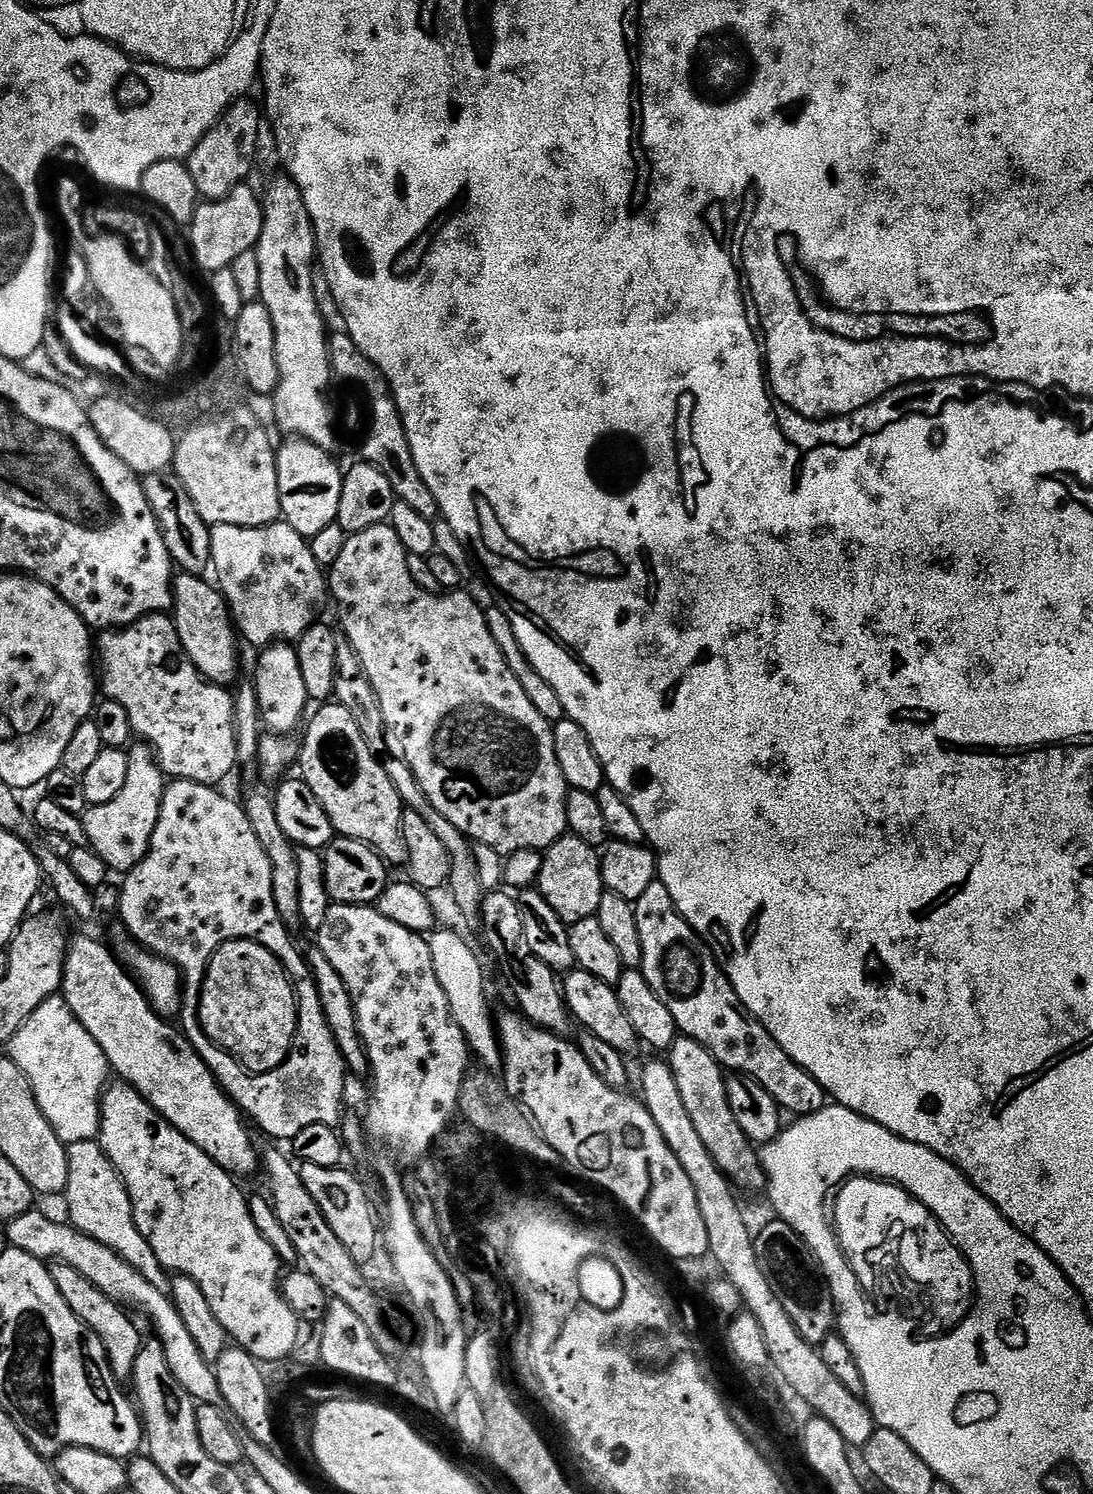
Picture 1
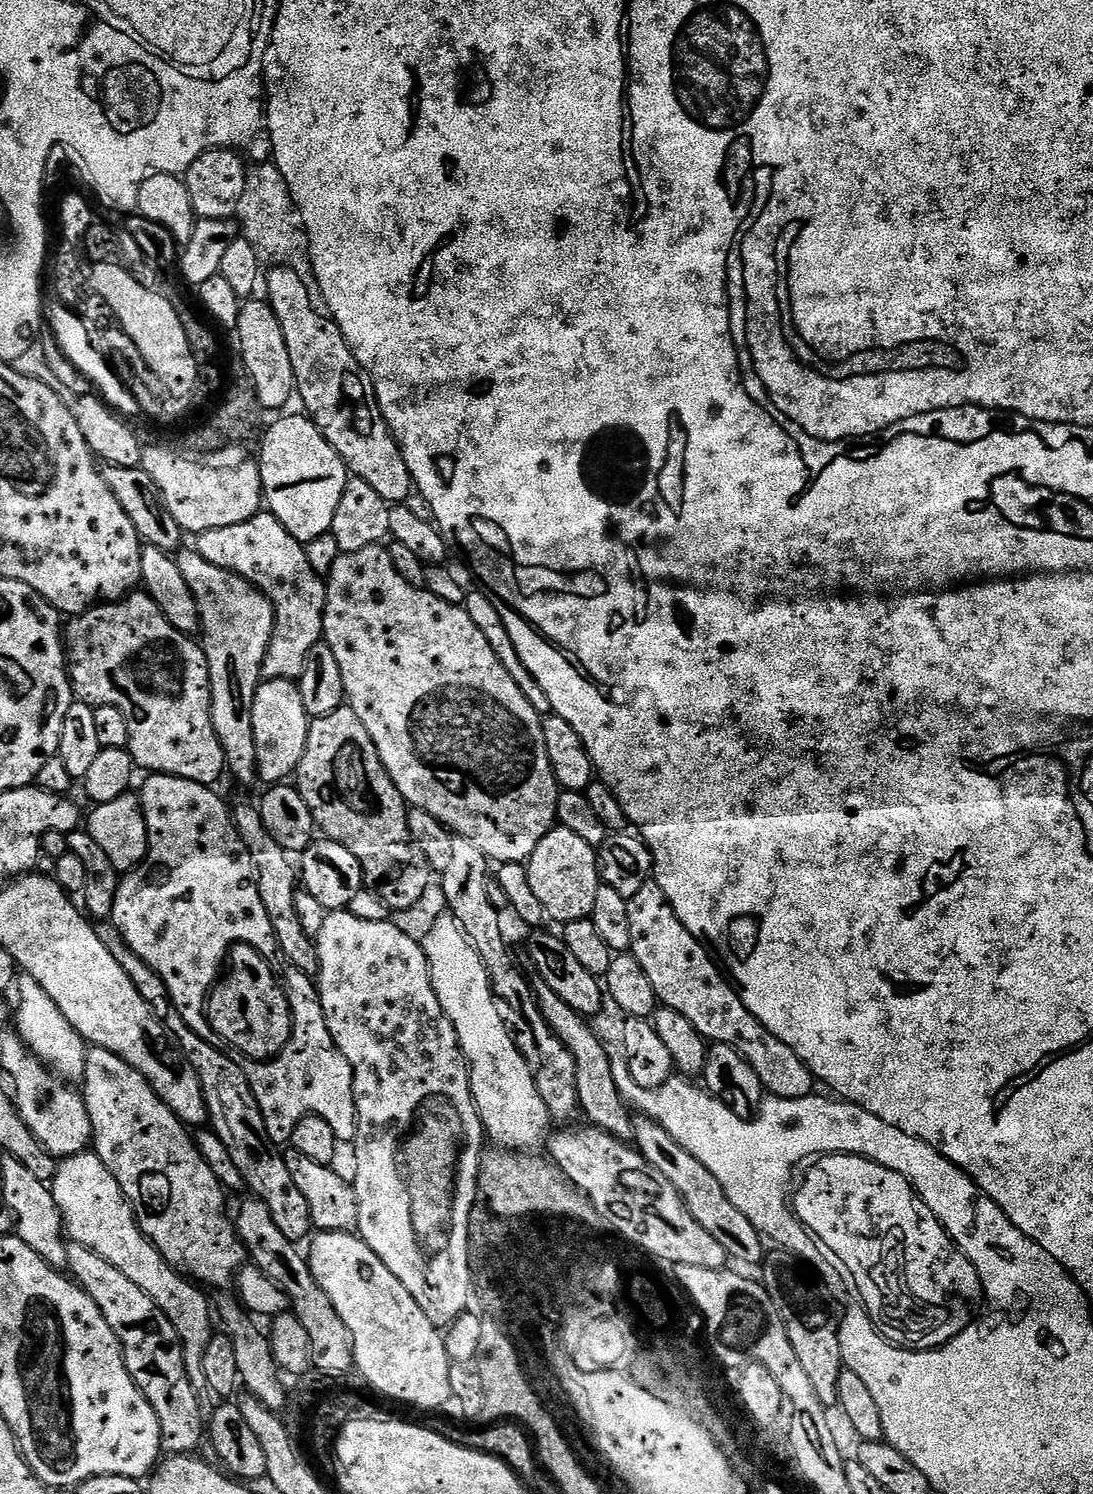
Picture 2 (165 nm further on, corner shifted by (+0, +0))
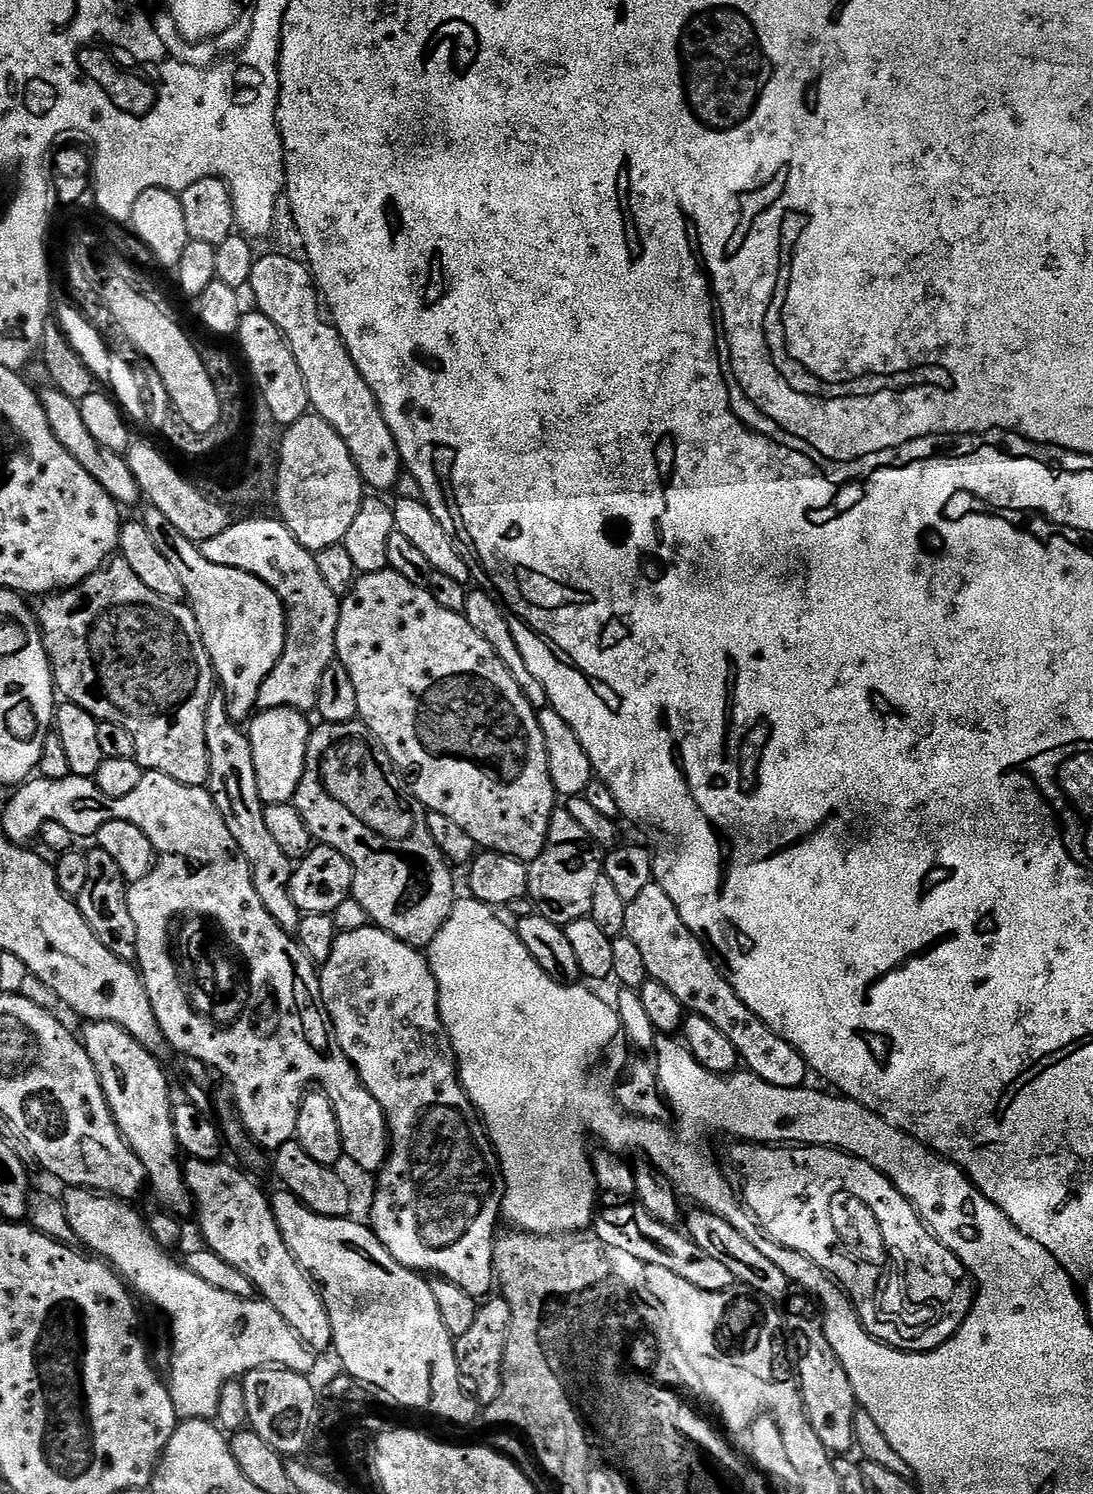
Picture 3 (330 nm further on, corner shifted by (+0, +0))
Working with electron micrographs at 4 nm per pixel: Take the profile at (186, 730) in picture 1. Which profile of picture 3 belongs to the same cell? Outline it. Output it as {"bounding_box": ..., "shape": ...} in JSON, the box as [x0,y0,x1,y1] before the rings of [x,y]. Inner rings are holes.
{"bounding_box":[38,558,214,788],"shape":[[[113,558],[90,574],[81,584],[75,584],[73,588],[65,588],[55,594],[49,594],[39,601],[38,619],[40,621],[40,633],[44,639],[44,649],[48,655],[48,661],[52,663],[52,678],[58,689],[59,695],[69,704],[82,706],[97,722],[118,722],[134,734],[134,750],[136,760],[142,767],[150,772],[161,772],[170,778],[174,778],[183,784],[189,784],[195,788],[207,785],[210,770],[208,761],[208,747],[206,746],[206,710],[214,691],[214,673],[210,654],[206,654],[206,646],[202,642],[202,634],[198,630],[198,622],[194,618],[191,608],[187,603],[170,598],[162,598],[162,594],[154,594],[134,570],[130,570],[130,562],[123,558]]]}

